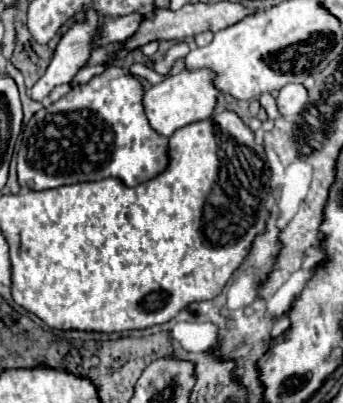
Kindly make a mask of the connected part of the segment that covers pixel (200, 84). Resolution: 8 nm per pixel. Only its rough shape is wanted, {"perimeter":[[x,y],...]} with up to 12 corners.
{"perimeter":[[182,69],[146,89],[152,129],[170,137],[214,113],[212,69]]}

